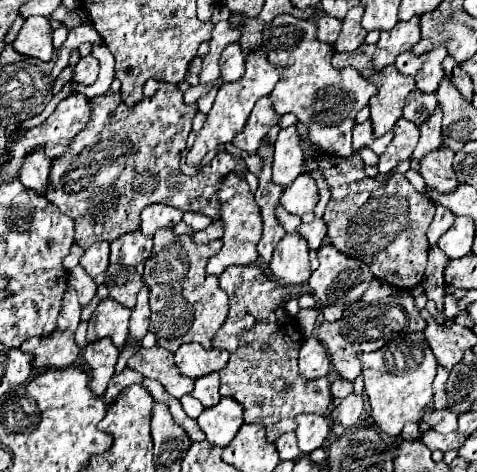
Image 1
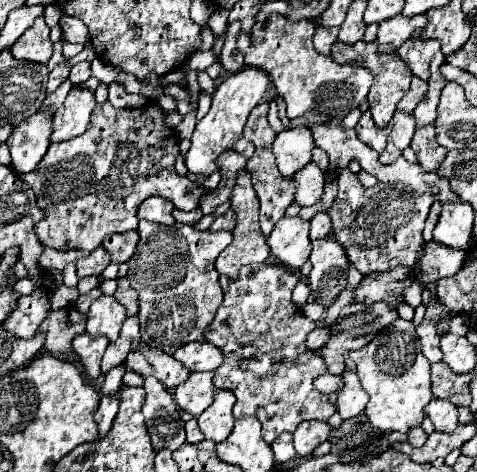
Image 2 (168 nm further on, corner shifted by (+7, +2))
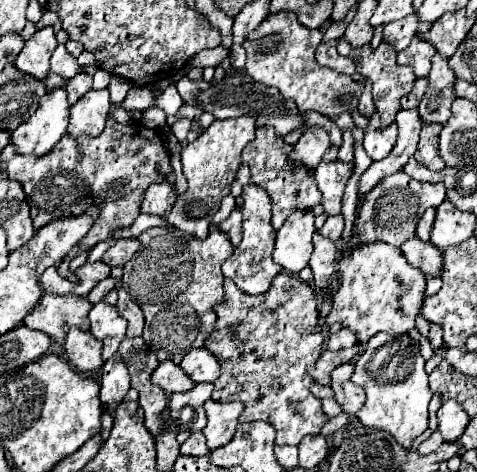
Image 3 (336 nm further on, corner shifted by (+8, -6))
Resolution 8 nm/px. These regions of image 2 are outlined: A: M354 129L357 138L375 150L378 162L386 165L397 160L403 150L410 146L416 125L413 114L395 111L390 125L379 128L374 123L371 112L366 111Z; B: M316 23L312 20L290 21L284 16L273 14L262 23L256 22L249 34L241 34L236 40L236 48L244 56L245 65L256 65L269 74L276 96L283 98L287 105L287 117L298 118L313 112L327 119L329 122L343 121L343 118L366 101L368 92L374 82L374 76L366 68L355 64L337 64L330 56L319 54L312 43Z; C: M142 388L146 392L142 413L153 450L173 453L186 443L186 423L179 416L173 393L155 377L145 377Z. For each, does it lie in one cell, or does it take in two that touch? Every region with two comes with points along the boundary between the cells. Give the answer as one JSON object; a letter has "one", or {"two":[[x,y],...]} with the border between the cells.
{"A":{"two":[[391,124],[384,148],[377,154]]},"B":"one","C":"one"}

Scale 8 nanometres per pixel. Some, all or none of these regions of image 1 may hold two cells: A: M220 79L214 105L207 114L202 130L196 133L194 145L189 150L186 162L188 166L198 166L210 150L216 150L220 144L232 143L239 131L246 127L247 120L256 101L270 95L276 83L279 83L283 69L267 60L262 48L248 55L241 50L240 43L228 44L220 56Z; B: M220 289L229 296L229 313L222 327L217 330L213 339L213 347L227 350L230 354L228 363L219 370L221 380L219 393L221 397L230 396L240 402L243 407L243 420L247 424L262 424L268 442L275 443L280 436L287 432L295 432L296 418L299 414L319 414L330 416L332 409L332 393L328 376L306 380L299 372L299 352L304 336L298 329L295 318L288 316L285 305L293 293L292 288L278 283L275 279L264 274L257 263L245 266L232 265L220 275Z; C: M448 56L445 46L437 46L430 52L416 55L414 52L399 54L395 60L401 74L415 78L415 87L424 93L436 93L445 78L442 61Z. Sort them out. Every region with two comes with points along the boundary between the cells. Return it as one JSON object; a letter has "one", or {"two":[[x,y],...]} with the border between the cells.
{"A":{"two":[[247,55],[244,61],[245,71],[242,75],[238,79],[219,84]]},"B":"one","C":"one"}

